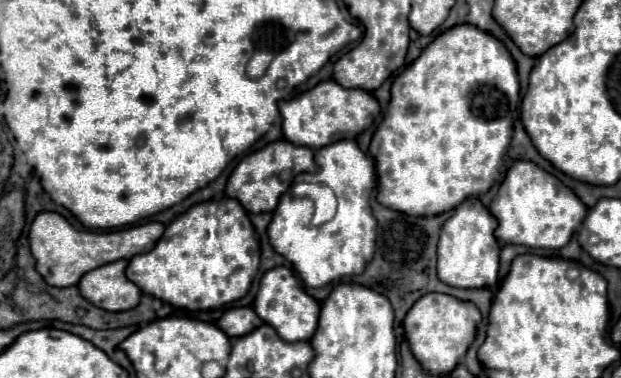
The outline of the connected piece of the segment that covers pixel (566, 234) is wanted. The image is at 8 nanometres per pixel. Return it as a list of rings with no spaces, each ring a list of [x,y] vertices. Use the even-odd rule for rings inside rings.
[[[516,160],[490,204],[490,214],[498,220],[498,228],[494,230],[498,240],[506,244],[558,250],[570,242],[574,230],[582,224],[586,206],[556,176],[544,172],[534,162]]]

